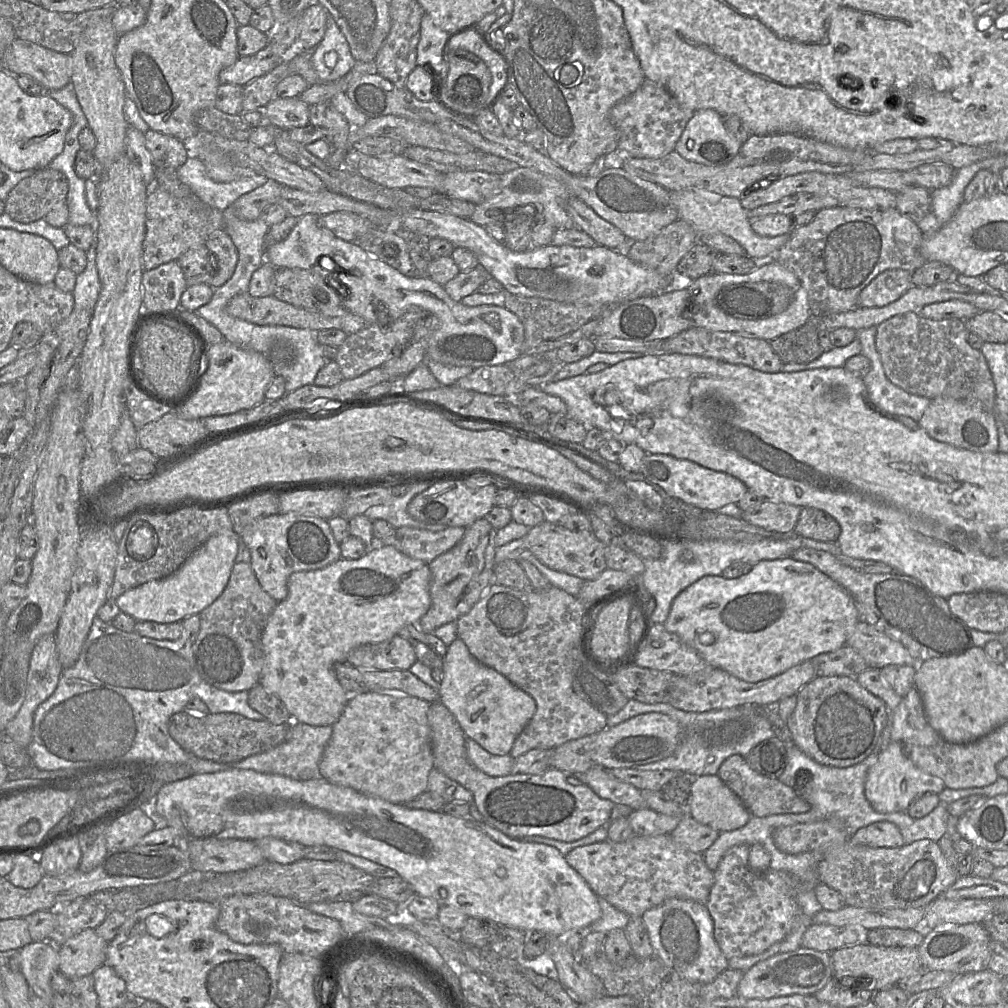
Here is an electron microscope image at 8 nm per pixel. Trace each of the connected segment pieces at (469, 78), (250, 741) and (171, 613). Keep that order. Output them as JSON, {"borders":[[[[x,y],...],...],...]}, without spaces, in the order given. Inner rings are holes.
{"borders":[[[[468,27],[451,34],[447,42],[448,73],[442,79],[441,101],[463,116],[483,110],[490,105],[508,84],[507,62],[485,41],[485,33]]],[[[185,708],[170,717],[168,729],[172,739],[185,751],[213,762],[233,764],[283,743],[290,725],[251,720],[235,713],[194,714]]],[[[234,530],[216,534],[196,549],[176,572],[126,591],[115,599],[116,605],[136,621],[172,623],[200,615],[224,591],[236,563],[238,545],[239,535]]]]}

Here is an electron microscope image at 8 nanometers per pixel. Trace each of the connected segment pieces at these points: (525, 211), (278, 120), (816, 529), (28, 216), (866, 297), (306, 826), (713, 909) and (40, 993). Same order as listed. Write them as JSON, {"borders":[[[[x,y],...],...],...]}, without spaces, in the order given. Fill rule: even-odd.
{"borders":[[[[527,204],[517,207],[505,218],[502,224],[506,234],[505,247],[514,252],[528,250],[536,213],[536,207]]],[[[296,97],[275,98],[264,109],[268,123],[281,129],[309,125],[309,105]]],[[[802,507],[793,532],[805,538],[836,542],[840,536],[841,527],[826,511],[814,507]]],[[[49,166],[22,179],[4,202],[5,212],[19,223],[44,219],[59,202],[67,202],[68,182],[65,175]]],[[[890,269],[874,278],[860,293],[858,306],[879,308],[899,299],[913,287],[912,272]]],[[[233,767],[215,773],[193,774],[187,778],[169,782],[163,785],[153,800],[153,810],[163,818],[166,825],[180,832],[181,842],[203,838],[222,840],[259,840],[276,838],[295,842],[306,847],[328,846],[345,851],[394,870],[400,878],[410,884],[415,894],[432,898],[440,906],[452,906],[468,917],[480,918],[497,923],[501,927],[508,926],[524,931],[539,930],[549,936],[561,936],[569,931],[586,931],[601,917],[601,908],[598,896],[587,882],[566,862],[565,857],[556,848],[542,843],[524,843],[507,837],[505,834],[488,824],[486,821],[476,821],[470,817],[458,818],[443,811],[428,811],[423,809],[409,809],[404,804],[392,804],[377,797],[368,796],[349,787],[339,786],[328,782],[322,777],[318,779],[298,781],[275,774],[264,774],[249,769],[235,769]]],[[[745,844],[732,846],[713,871],[714,881],[706,908],[713,919],[714,937],[725,957],[742,957],[759,954],[781,941],[794,927],[799,913],[797,891],[793,877],[772,868],[758,871],[749,864],[750,847]]],[[[32,941],[18,949],[20,972],[25,977],[31,992],[52,1006],[51,980],[58,972],[58,948],[47,941]]]]}

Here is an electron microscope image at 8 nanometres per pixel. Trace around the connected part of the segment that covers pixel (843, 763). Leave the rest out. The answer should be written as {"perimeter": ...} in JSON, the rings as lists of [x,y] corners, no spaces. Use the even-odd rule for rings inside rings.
{"perimeter":[[[816,676],[796,694],[795,710],[787,720],[795,747],[818,763],[845,768],[858,764],[877,748],[882,731],[889,721],[885,702],[862,687],[854,677]]]}

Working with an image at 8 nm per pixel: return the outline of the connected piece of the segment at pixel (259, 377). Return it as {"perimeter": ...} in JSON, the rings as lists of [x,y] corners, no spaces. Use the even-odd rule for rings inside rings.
{"perimeter":[[[228,341],[210,345],[208,364],[194,396],[174,412],[177,416],[194,420],[221,416],[249,409],[265,399],[265,391],[275,377],[269,361],[259,352],[244,349]]]}

